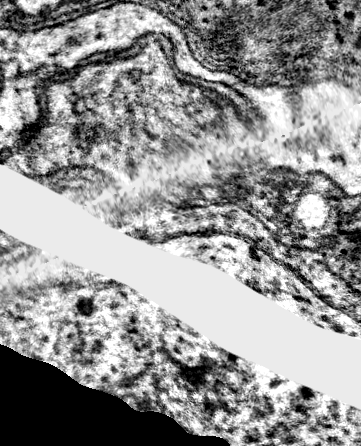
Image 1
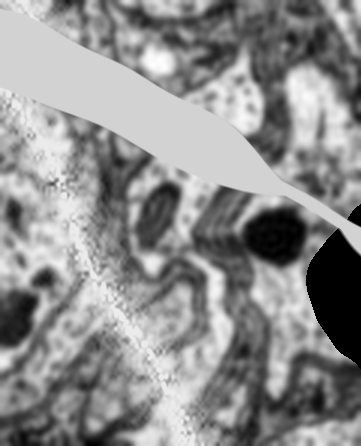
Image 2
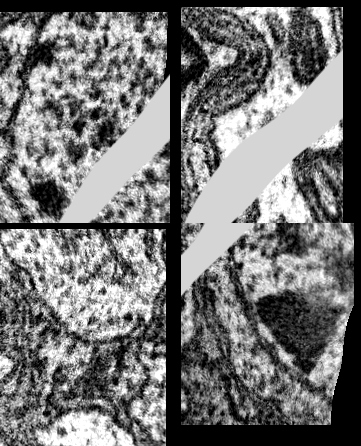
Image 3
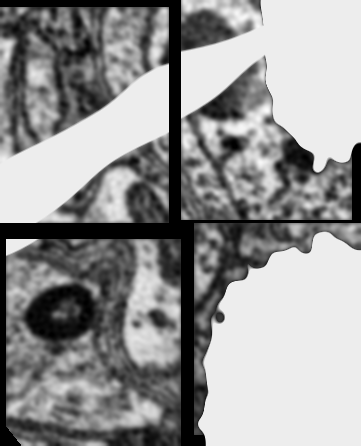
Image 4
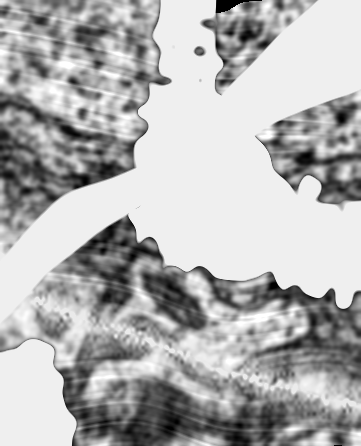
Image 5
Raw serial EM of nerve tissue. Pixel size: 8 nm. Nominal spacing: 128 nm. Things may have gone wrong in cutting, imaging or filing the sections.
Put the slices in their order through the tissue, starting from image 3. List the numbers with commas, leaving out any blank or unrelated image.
3, 4, 2, 5, 1

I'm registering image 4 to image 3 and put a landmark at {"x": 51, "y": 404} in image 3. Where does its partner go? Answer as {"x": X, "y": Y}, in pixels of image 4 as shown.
{"x": 164, "y": 335}

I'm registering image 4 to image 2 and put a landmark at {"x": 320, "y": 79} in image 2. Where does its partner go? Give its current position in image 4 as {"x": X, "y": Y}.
{"x": 119, "y": 422}

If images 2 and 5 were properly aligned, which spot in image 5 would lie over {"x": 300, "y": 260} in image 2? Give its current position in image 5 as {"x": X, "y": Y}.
{"x": 122, "y": 406}

